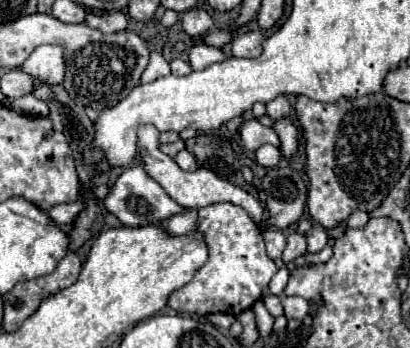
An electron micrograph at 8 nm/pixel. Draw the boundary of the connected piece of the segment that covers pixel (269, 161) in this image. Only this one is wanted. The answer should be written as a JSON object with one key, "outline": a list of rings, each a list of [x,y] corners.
{"outline":[[[263,145],[263,147],[259,147],[255,151],[255,159],[263,167],[277,167],[279,157],[281,157],[281,153],[279,153],[279,149],[275,145]]]}

